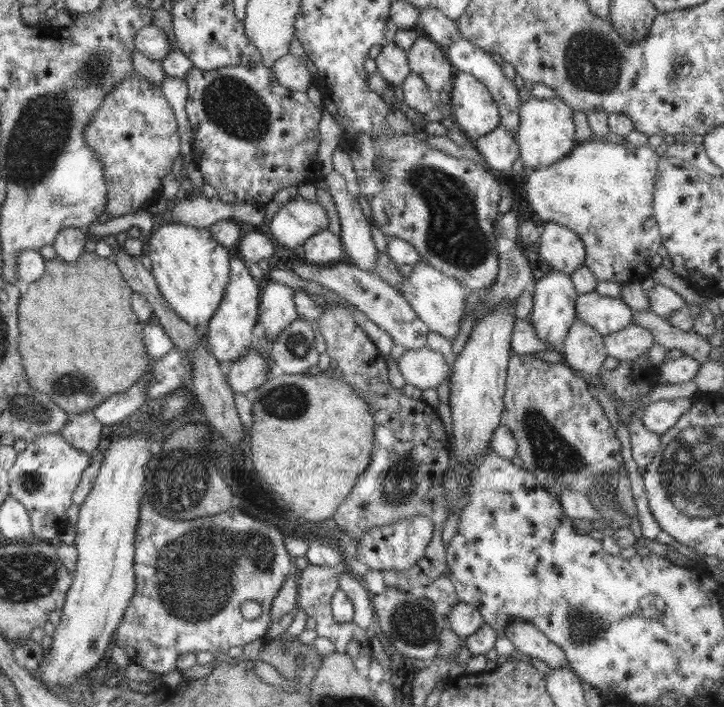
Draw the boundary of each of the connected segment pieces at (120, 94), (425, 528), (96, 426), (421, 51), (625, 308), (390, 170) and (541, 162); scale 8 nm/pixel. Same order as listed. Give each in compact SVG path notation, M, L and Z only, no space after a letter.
M132 73L108 93L86 126L85 143L99 156L107 186L106 214L114 218L146 209L160 195L162 180L180 153L180 134L161 85Z
M424 515L413 518L399 518L382 527L372 527L364 533L358 541L356 560L367 566L367 570L399 570L403 571L413 567L423 557L432 540L434 523Z
M87 411L78 413L72 421L68 420L60 434L68 444L76 447L76 450L93 454L100 444L102 426L103 424L90 411Z
M421 35L406 51L411 73L423 78L429 90L440 93L444 88L452 88L452 64L447 60L444 49Z
M596 291L579 294L575 311L577 318L604 337L633 324L633 311L620 297L603 296Z
M344 132L342 151L351 156L361 194L368 198L375 225L390 237L409 242L419 252L423 262L449 277L459 280L471 291L490 286L499 272L499 253L496 251L495 221L500 215L499 175L485 165L477 165L466 157L456 158L429 146L416 135L388 133L370 137Z
M530 96L520 105L520 123L516 139L519 144L519 157L528 170L550 166L566 155L577 145L572 107L562 99L538 99Z

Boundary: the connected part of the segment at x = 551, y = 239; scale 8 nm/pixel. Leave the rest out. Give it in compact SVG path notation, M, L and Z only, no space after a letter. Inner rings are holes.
M559 223L542 226L540 260L550 269L571 275L585 262L585 246L578 234Z

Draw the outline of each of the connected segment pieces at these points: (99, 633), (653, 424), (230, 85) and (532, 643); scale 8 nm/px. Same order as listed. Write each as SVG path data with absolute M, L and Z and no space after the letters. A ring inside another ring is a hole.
M146 433L126 437L112 436L111 440L96 474L94 487L81 505L75 526L77 567L72 574L73 581L66 595L60 623L55 626L53 637L47 640L45 648L48 651L43 653L39 667L33 673L48 690L56 686L70 686L83 674L87 674L87 671L101 666L107 660L112 634L122 622L135 591L135 536L140 518L140 500L146 494L144 480L150 460L150 440Z
M684 397L650 403L643 408L642 422L650 432L663 435L690 408L692 401L693 399Z
M256 64L256 66L224 66L217 70L200 70L194 67L188 71L188 74L183 79L188 87L186 112L188 119L190 119L190 125L192 125L192 132L194 133L194 143L191 149L192 159L200 168L203 180L210 184L212 188L215 188L222 202L226 204L246 203L266 206L278 190L306 182L315 183L324 176L321 173L321 162L318 156L320 142L319 123L322 118L321 110L308 99L306 92L286 88L282 83L278 82L274 71L263 66L263 64Z
M512 620L505 626L506 638L520 650L522 654L542 660L552 669L567 666L567 658L561 648L538 630L532 623L521 620Z

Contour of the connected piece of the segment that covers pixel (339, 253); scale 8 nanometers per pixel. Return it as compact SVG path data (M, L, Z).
M329 228L313 234L303 246L309 263L333 265L346 257L341 238Z

